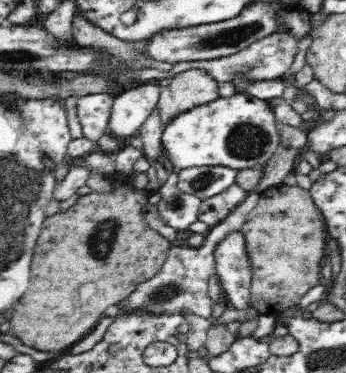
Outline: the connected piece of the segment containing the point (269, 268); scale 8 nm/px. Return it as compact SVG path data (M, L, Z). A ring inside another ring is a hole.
M280 183L269 187L260 193L258 205L248 212L240 230L245 237L245 250L251 271L250 307L258 309L264 315L276 316L289 307L298 306L302 297L320 283L322 279L320 270L328 233L323 215L314 205L309 190L304 190L297 184Z

